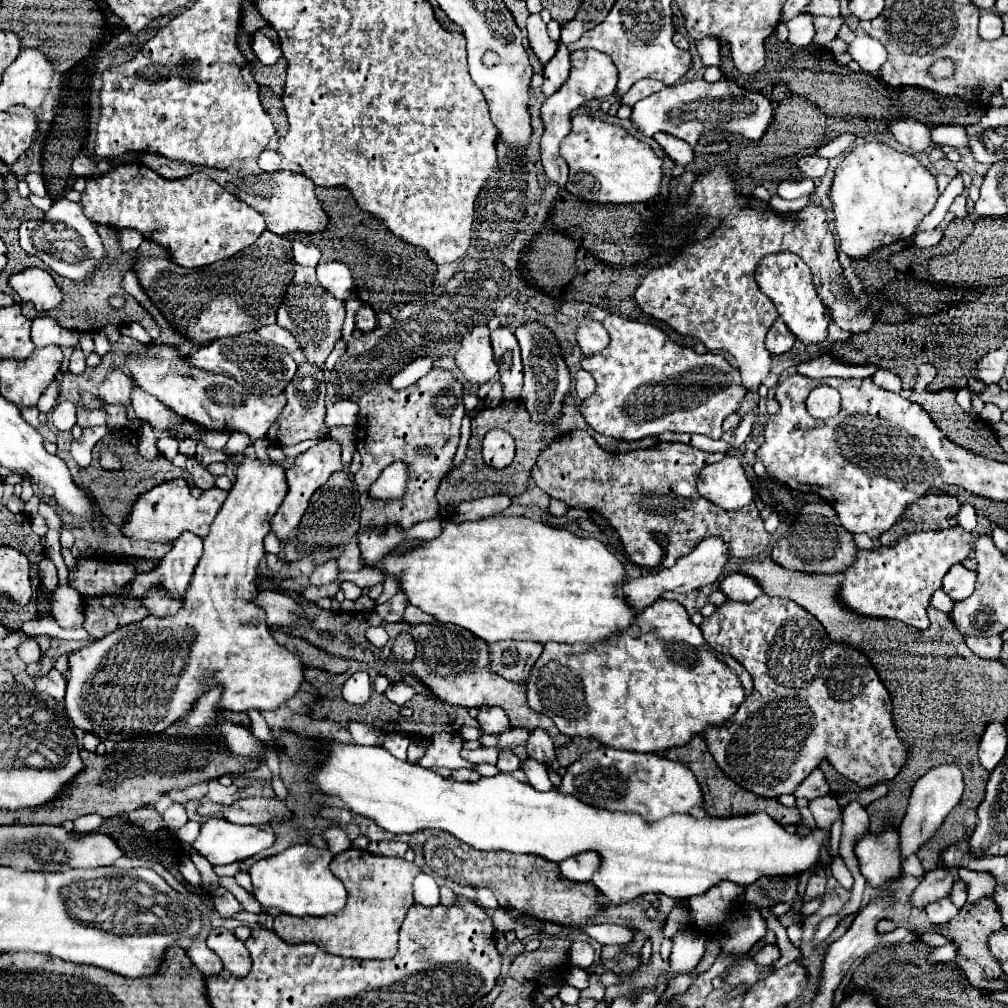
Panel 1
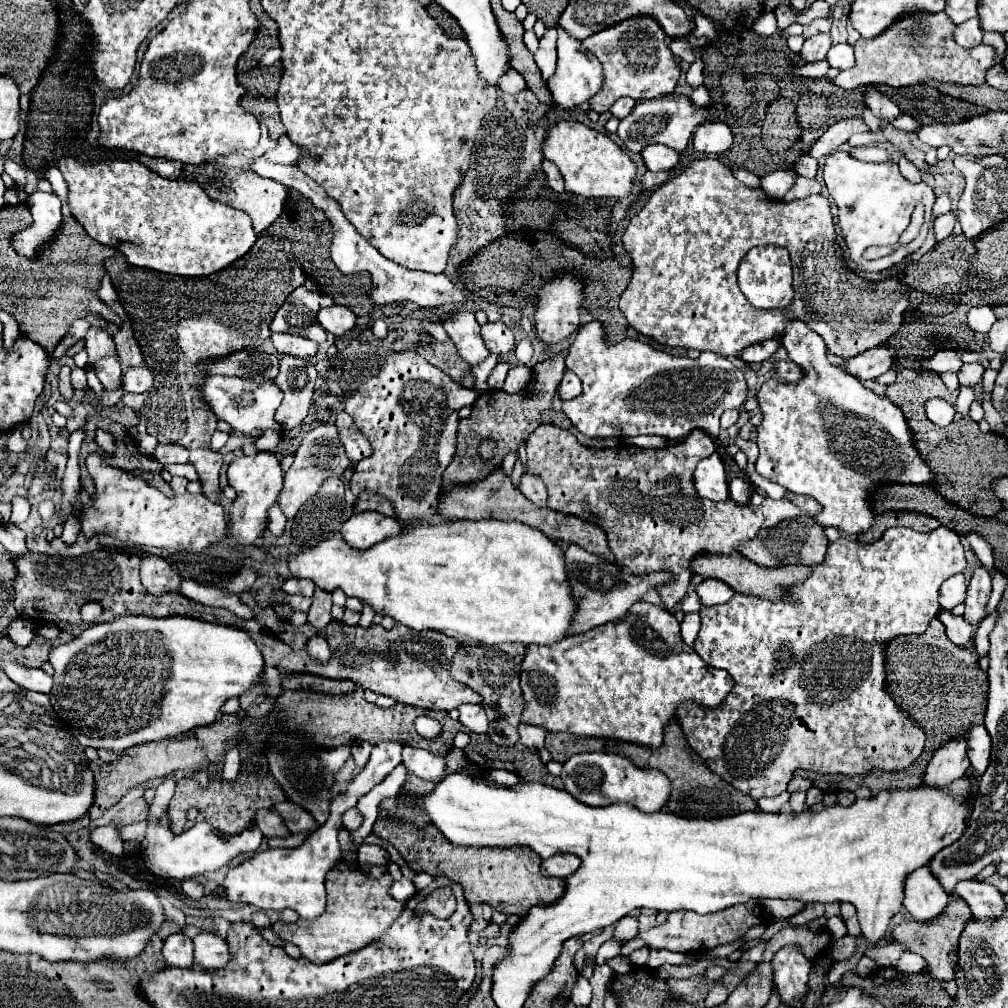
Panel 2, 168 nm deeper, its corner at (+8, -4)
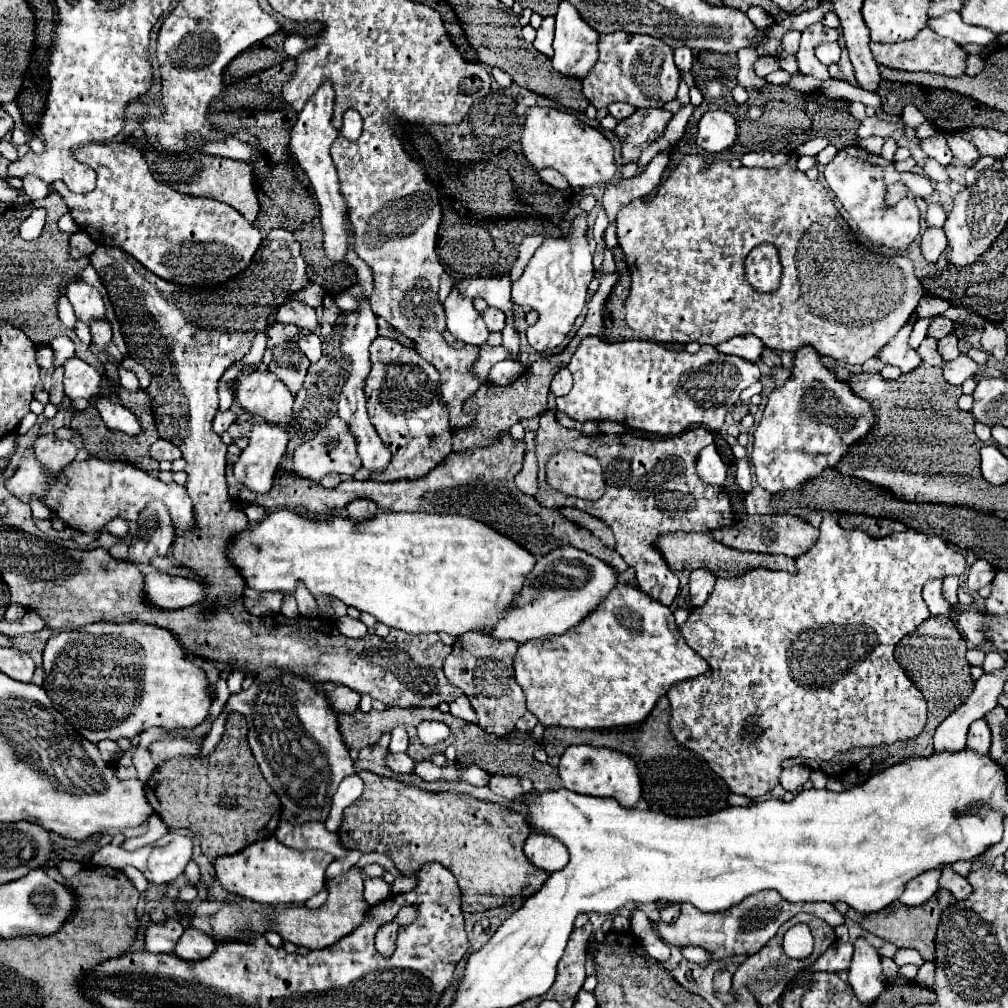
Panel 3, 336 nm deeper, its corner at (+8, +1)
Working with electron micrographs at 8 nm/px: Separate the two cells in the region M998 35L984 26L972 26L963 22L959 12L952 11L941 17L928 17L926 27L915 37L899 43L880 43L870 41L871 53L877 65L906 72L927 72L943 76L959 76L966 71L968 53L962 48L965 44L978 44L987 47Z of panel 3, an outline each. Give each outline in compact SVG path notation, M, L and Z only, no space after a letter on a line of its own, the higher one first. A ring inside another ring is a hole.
M952 11L941 17L928 17L926 27L934 30L938 36L950 38L952 42L959 44L961 47L965 44L978 44L987 47L992 44L998 35L995 31L989 30L984 26L972 26L963 22L959 12Z
M925 27L915 37L899 43L880 43L870 41L871 53L877 65L891 69L906 70L906 72L927 72L943 76L959 76L966 71L968 53L950 38L935 34L934 30Z

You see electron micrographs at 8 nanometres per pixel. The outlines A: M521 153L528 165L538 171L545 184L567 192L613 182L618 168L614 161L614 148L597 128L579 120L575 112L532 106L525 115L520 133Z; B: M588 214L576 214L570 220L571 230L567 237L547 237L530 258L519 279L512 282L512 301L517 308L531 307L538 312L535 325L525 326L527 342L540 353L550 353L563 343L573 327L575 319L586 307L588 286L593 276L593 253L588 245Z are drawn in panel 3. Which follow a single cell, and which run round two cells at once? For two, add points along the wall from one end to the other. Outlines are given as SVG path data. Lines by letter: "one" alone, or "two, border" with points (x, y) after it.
A: two, border (538, 171), (544, 167), (556, 169), (568, 182), (571, 189)
B: one

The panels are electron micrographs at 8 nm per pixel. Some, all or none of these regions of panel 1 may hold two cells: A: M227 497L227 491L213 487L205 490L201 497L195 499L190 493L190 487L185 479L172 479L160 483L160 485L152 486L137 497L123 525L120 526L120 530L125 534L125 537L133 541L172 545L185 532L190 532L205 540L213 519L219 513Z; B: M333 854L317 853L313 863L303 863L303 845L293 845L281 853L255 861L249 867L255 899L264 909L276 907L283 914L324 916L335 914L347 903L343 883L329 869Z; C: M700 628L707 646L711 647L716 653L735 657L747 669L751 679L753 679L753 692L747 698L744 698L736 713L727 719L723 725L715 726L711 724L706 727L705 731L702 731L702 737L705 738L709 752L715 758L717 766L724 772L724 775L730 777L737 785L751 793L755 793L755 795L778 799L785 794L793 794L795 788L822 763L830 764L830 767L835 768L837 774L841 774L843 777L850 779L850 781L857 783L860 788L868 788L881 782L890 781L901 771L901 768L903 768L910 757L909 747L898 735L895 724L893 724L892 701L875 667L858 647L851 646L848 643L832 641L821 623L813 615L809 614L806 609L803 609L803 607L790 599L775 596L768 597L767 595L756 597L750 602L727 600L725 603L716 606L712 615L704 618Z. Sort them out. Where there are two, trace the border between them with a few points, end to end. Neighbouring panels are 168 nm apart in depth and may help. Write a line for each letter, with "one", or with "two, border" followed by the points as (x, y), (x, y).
A: one
B: one
C: one

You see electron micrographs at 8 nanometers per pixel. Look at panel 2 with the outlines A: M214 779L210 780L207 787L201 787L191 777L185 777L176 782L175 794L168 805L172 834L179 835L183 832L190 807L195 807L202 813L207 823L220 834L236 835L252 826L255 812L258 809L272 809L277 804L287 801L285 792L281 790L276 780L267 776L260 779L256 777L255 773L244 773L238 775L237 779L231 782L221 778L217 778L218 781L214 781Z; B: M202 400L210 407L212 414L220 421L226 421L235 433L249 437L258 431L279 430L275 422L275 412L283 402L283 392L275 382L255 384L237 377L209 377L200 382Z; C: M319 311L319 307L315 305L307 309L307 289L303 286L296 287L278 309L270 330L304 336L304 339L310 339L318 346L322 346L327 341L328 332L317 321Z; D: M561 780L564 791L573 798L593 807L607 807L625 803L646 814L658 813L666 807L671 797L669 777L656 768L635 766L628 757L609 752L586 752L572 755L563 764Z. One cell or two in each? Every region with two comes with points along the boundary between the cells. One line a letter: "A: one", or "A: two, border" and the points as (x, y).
A: one
B: one
C: one
D: one

